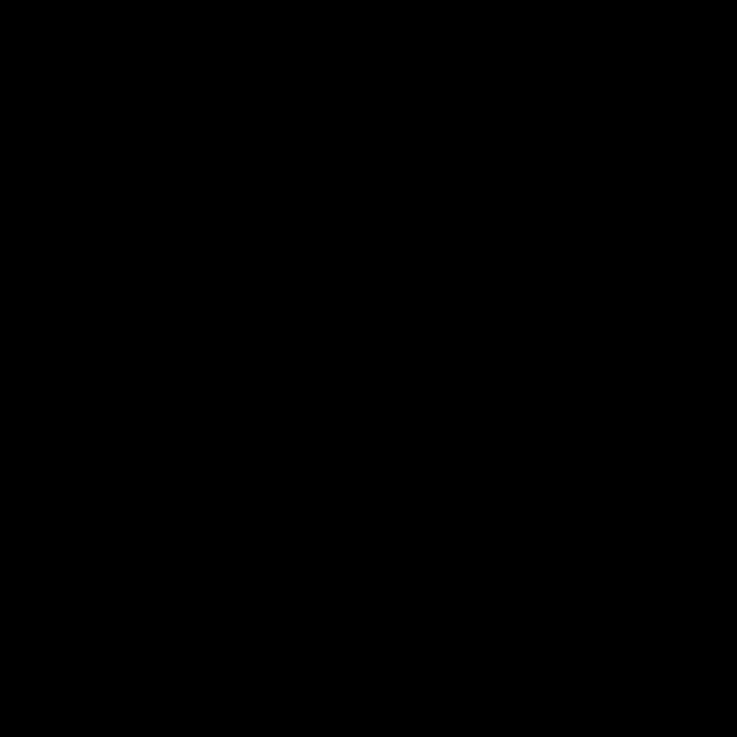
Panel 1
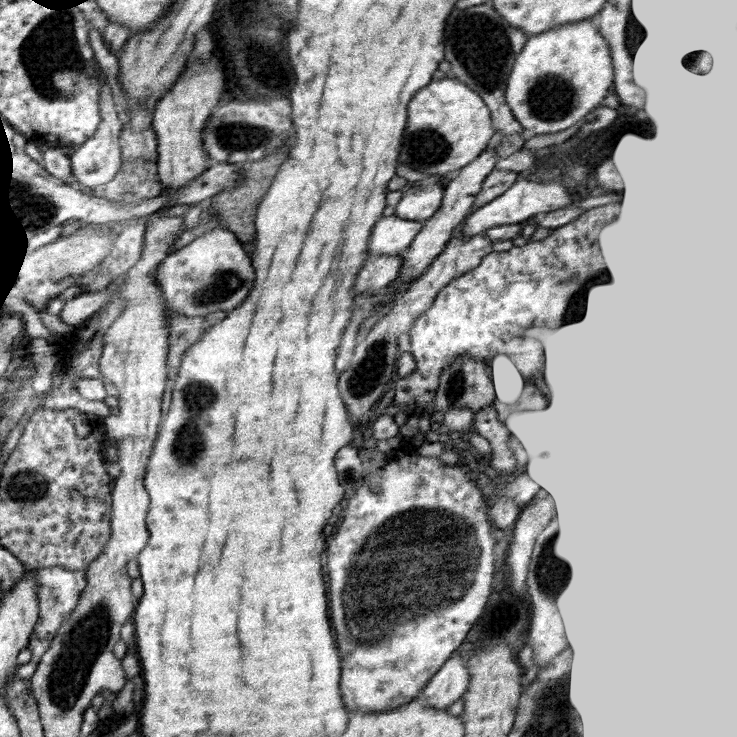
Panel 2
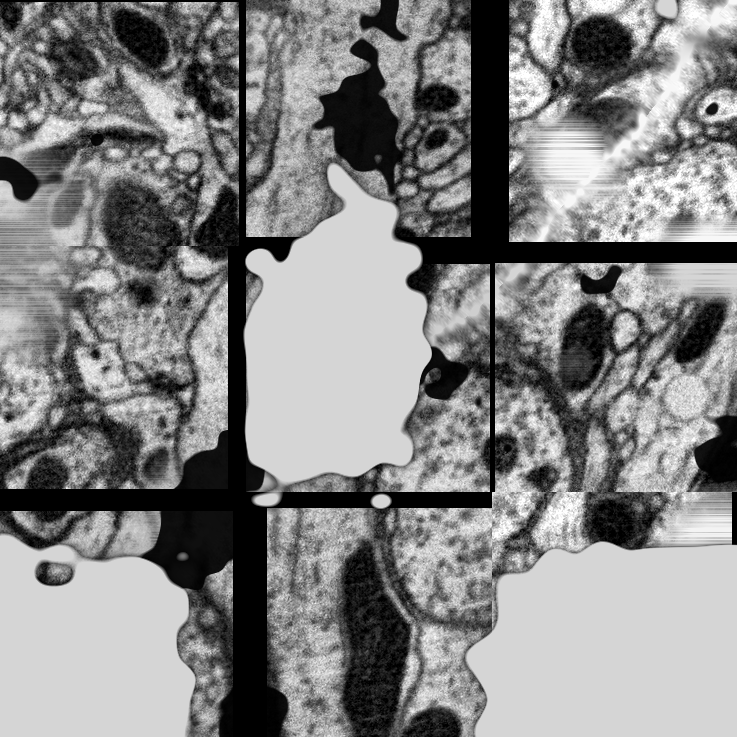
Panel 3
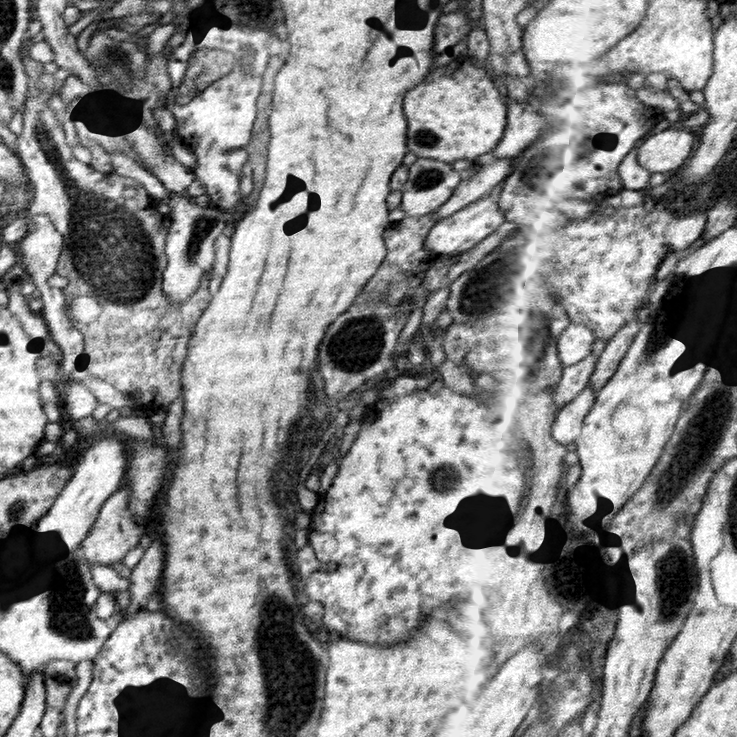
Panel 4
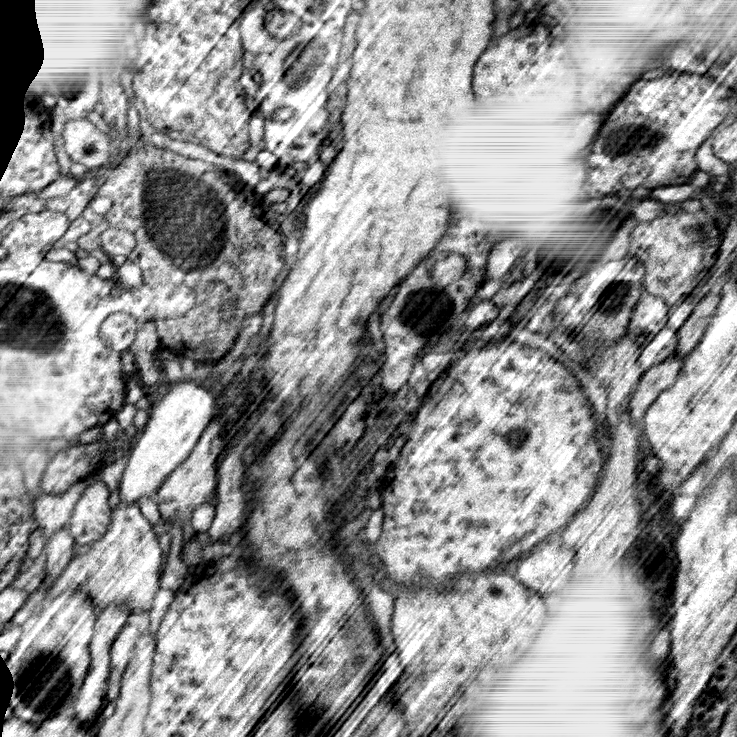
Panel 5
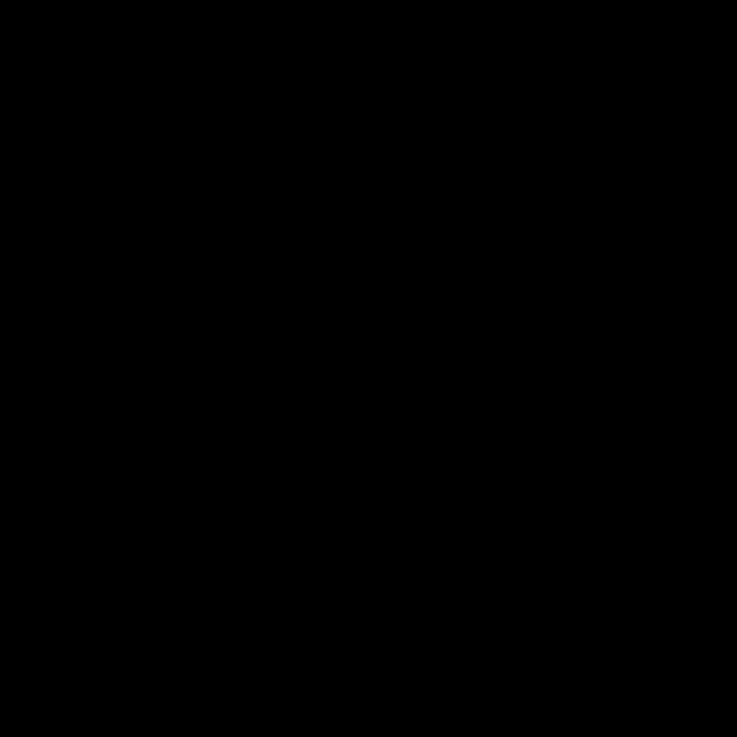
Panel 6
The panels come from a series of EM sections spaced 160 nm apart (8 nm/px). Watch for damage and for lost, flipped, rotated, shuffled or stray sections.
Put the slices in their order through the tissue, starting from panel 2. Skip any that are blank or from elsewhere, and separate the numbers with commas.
2, 3, 4, 5

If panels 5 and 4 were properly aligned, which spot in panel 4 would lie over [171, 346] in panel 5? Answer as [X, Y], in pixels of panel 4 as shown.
[99, 379]

